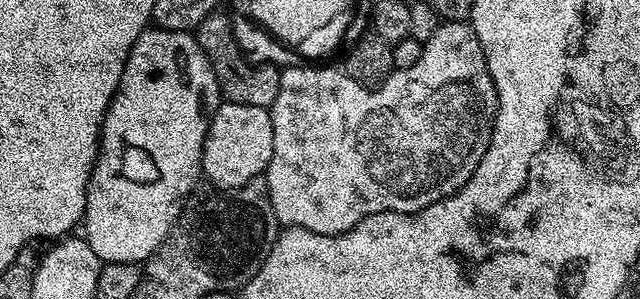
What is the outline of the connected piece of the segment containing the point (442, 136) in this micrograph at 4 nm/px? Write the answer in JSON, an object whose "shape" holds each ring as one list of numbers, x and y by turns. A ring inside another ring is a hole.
{"shape":[[460,19,438,23,435,34,424,41,425,49,410,68,396,69,381,84,373,87,355,82,340,67,337,68,281,68,281,85,269,113,273,127,273,153,271,162,263,173,271,194,271,206,277,215,277,223,290,228,306,228,315,234,338,236,351,230,363,218,380,212,417,212,420,208,446,200,455,194,475,174,483,154,487,154,489,139,493,133,493,118,497,115,497,91,485,61,479,38,473,32,473,25]]}

